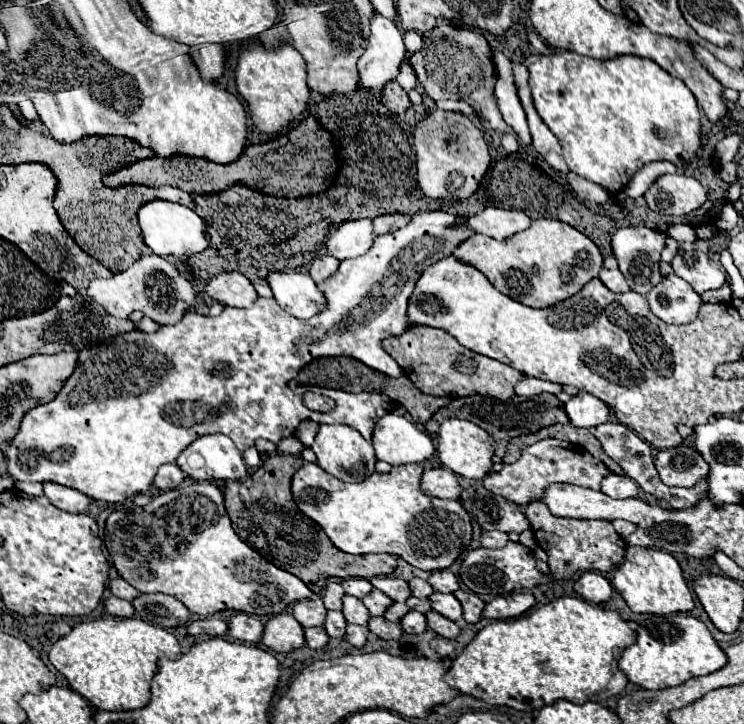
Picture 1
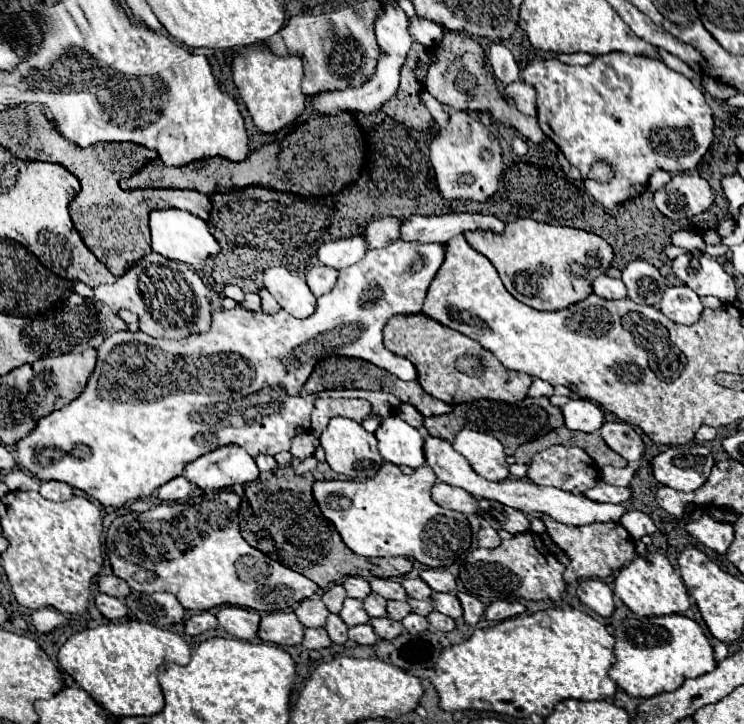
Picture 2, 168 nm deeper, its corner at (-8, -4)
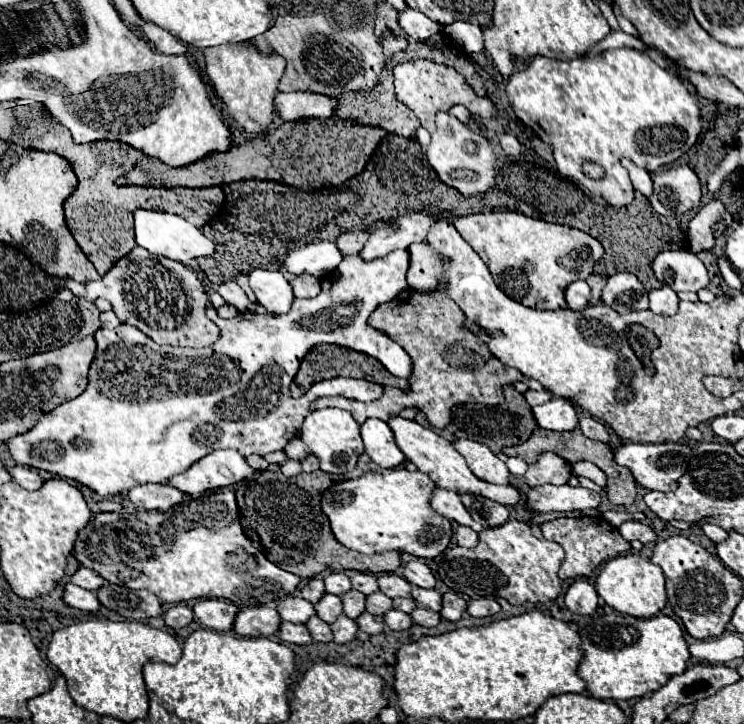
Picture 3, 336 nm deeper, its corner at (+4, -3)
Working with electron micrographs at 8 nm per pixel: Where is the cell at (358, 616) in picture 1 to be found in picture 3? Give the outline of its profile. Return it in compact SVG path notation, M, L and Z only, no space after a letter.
M326 593L314 607L316 607L316 615L326 623L332 623L336 621L336 617L342 615L342 599L330 593Z

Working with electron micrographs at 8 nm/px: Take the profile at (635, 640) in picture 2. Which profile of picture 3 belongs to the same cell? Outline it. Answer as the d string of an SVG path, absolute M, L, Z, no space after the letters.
M610 613L602 617L576 617L582 635L584 661L578 675L586 681L586 689L596 699L638 699L660 689L670 675L688 669L690 653L682 627L666 615L638 619L632 615Z

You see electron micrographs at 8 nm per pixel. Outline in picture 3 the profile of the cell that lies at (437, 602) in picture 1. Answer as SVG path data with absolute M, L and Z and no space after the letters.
M412 585L412 597L418 607L430 609L430 611L442 609L442 595L436 589L422 589L422 587Z

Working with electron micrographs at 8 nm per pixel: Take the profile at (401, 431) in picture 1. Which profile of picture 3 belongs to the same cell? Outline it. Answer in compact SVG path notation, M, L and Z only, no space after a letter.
M368 419L362 427L362 441L366 453L384 469L394 469L404 463L404 453L398 449L394 441L394 433L386 421Z

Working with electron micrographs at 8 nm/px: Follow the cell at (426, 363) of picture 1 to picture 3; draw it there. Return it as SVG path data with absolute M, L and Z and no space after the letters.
M440 287L434 293L418 293L414 289L406 289L396 299L392 299L390 303L380 305L370 315L368 325L374 327L376 331L388 335L392 341L396 341L410 355L412 365L414 365L412 375L408 377L408 381L410 381L410 393L406 395L406 393L402 393L400 389L396 389L395 387L384 387L382 397L376 399L376 401L370 401L370 403L362 403L362 401L354 401L354 399L346 399L346 397L322 397L322 399L316 399L310 405L312 411L314 409L322 409L322 407L338 407L338 409L344 409L344 411L352 413L354 421L358 425L362 425L370 417L388 421L394 415L398 415L402 409L414 407L414 409L420 409L428 417L430 425L444 427L450 421L450 409L454 405L460 405L460 403L500 405L504 401L504 385L514 385L518 381L524 381L524 375L520 371L502 365L490 353L490 349L486 347L486 343L482 343L472 331L468 331L464 327L464 313L462 313L462 309L448 297L448 293L446 293L444 287Z

